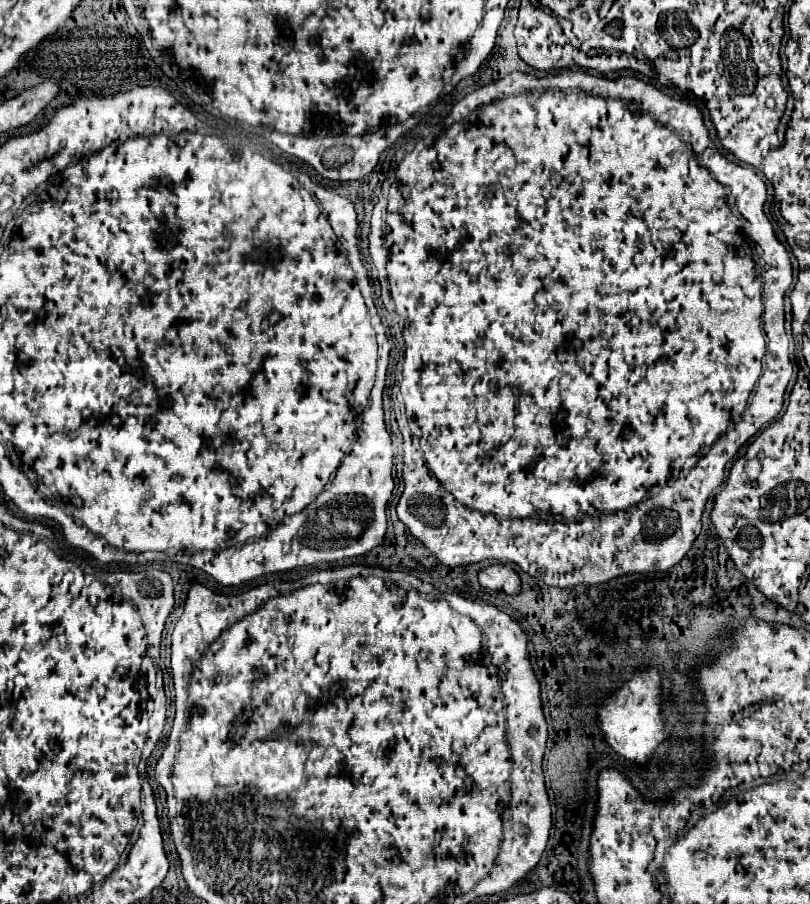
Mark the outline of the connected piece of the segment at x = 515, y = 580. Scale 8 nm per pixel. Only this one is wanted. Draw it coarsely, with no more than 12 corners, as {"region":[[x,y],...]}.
{"region":[[489,565],[479,583],[491,591],[517,595],[521,579],[511,565]]}

